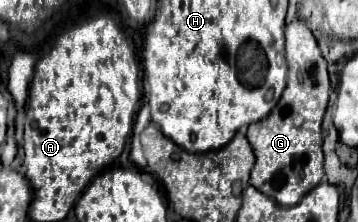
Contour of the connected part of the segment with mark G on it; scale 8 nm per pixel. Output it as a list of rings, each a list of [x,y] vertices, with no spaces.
[[[303,20],[285,26],[287,36],[287,86],[279,104],[267,120],[247,128],[249,144],[255,152],[255,166],[251,170],[251,186],[273,198],[279,206],[295,206],[307,192],[311,192],[325,176],[321,150],[321,122],[329,102],[329,74],[327,62],[321,56],[313,32]]]

